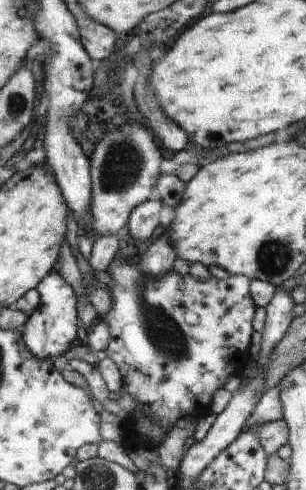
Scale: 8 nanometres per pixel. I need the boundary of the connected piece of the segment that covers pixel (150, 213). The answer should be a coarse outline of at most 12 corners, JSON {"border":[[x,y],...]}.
{"border":[[157,197],[131,213],[132,239],[146,241],[160,225]]}

